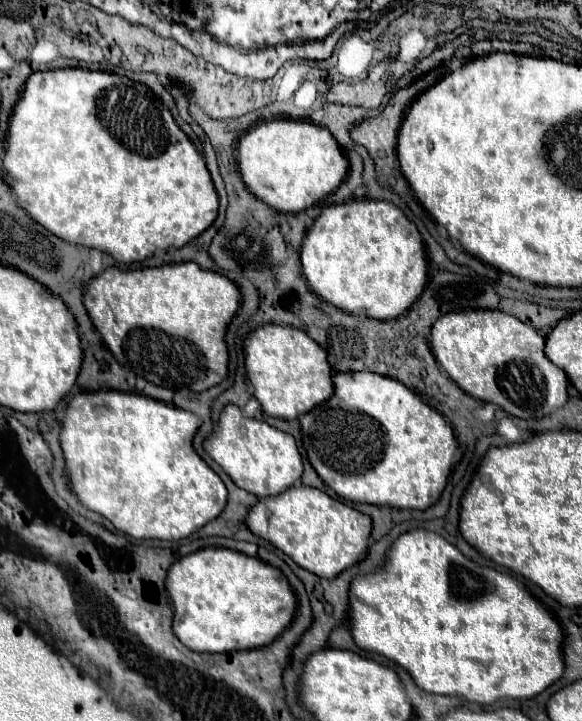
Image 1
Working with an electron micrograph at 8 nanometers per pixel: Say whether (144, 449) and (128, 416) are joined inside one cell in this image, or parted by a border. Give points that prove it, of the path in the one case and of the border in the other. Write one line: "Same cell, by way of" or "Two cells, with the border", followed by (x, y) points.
Same cell, by way of (146, 447)

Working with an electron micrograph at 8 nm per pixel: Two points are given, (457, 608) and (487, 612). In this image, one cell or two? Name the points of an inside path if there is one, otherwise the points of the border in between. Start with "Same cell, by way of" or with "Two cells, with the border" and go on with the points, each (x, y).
Same cell, by way of (473, 604)

